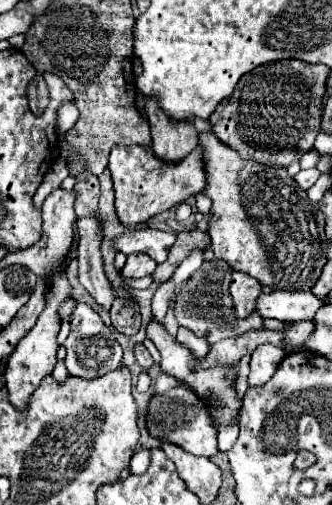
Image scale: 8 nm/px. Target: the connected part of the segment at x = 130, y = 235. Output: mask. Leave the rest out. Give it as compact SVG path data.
M132 228L132 230L126 230L122 238L114 242L114 246L124 254L144 252L152 256L154 262L162 264L168 258L168 252L174 246L174 242L176 242L176 236L172 232L164 232L156 228Z

